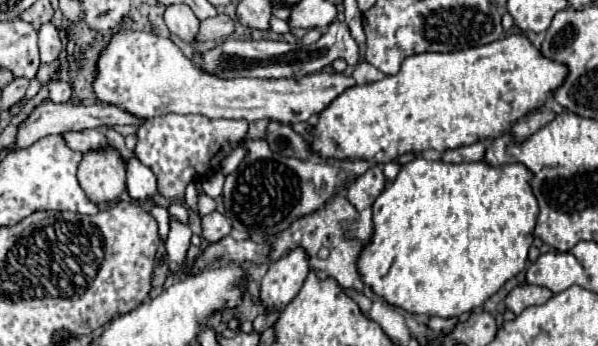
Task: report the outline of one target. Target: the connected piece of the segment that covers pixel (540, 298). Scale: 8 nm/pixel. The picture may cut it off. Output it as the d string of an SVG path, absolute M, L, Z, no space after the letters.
M520 283L516 285L504 299L506 309L514 311L516 315L522 313L526 307L532 305L542 305L552 297L552 291L546 287L538 287L538 285L530 285L530 283Z

